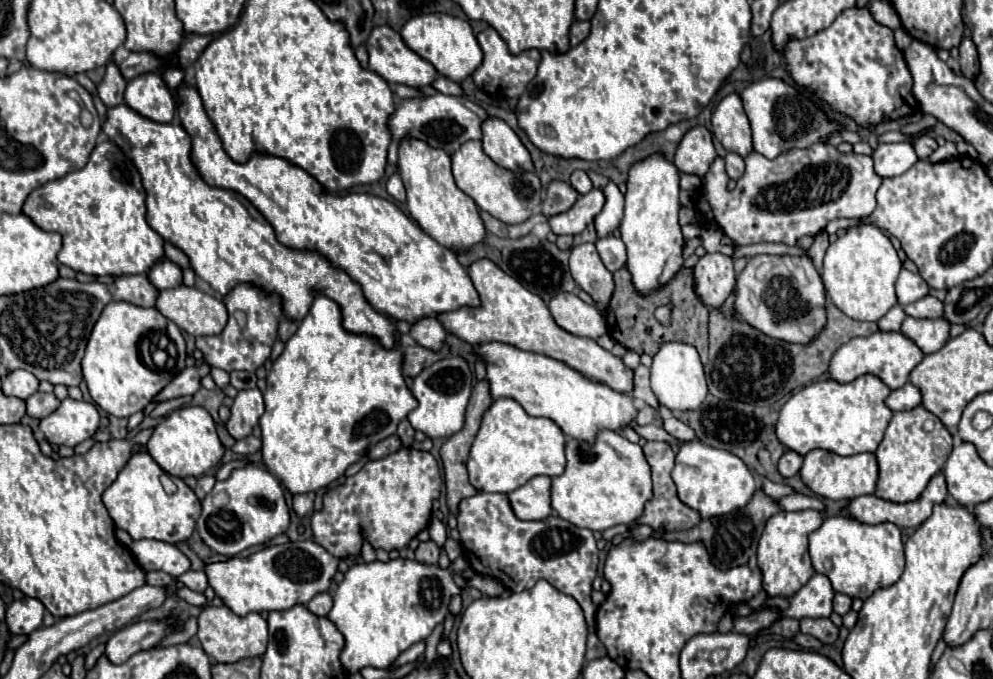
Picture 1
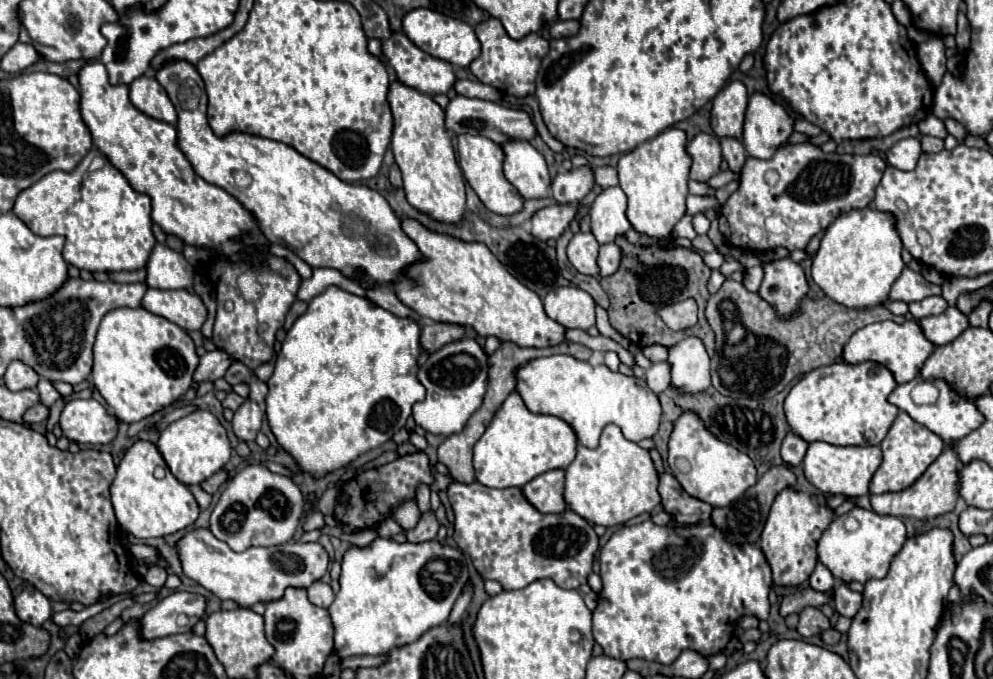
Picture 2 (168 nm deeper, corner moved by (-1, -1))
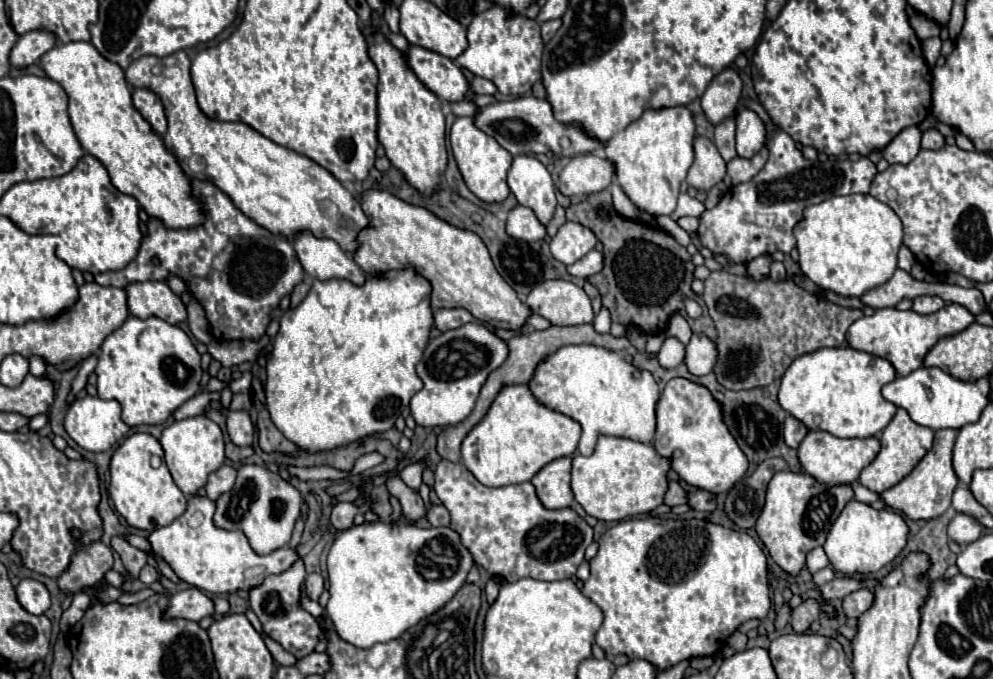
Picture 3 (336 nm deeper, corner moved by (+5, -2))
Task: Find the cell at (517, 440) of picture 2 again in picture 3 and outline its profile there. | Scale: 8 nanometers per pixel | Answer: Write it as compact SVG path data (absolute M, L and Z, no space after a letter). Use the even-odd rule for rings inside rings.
M528 385L504 387L488 409L486 417L462 441L462 463L486 487L504 487L530 481L554 459L570 457L580 439L580 425L540 405Z

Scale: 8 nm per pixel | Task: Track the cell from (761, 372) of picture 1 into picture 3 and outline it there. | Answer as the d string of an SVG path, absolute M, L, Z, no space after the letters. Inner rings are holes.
M712 271L710 277L704 281L704 295L708 313L716 325L718 339L716 351L718 359L714 365L714 375L718 383L730 391L750 391L754 387L768 387L776 379L782 379L790 363L806 353L814 353L824 347L844 347L846 345L846 331L848 327L864 317L860 309L848 309L836 303L830 303L820 293L808 293L806 289L798 287L792 279L774 283L772 279L752 281L750 277L730 275L726 271Z

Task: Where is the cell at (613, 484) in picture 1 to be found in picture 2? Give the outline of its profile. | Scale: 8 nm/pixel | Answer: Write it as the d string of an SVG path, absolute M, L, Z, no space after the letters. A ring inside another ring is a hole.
M608 424L602 430L600 446L596 450L578 446L574 462L566 468L566 504L588 522L606 528L620 526L642 512L650 512L660 504L658 472L650 452L626 440L618 426Z

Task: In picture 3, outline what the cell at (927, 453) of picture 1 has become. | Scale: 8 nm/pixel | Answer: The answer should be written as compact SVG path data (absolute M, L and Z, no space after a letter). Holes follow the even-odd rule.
M898 409L896 415L894 415L894 419L888 423L888 427L886 427L886 429L882 431L882 435L880 435L880 445L882 445L882 449L880 449L878 457L876 457L868 467L862 469L858 481L860 481L866 489L870 489L870 491L874 491L874 493L882 493L882 491L894 487L894 485L900 483L900 481L920 463L920 459L930 451L932 441L934 441L934 431L932 431L932 429L922 427L922 425L916 425L916 423L908 417L908 413L906 413L904 409Z

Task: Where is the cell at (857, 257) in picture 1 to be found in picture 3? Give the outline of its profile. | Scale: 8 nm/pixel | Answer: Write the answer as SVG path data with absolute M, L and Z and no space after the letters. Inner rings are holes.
M844 195L830 197L820 205L812 205L804 211L804 221L794 229L800 251L802 273L822 291L834 291L842 297L862 297L866 291L880 287L896 271L896 255L902 245L902 221L886 205L870 195Z

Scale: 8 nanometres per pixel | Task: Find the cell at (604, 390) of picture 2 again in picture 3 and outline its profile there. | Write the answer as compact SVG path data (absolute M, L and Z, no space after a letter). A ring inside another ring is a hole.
M566 345L560 347L554 355L548 355L538 363L538 371L534 371L534 379L528 383L532 395L546 407L558 409L562 415L578 421L582 425L582 437L578 443L578 451L582 455L590 455L596 445L596 437L602 435L616 435L626 437L640 443L650 443L656 431L656 403L660 399L660 391L656 381L648 371L638 373L634 377L632 363L624 361L618 353L594 347L594 345Z

